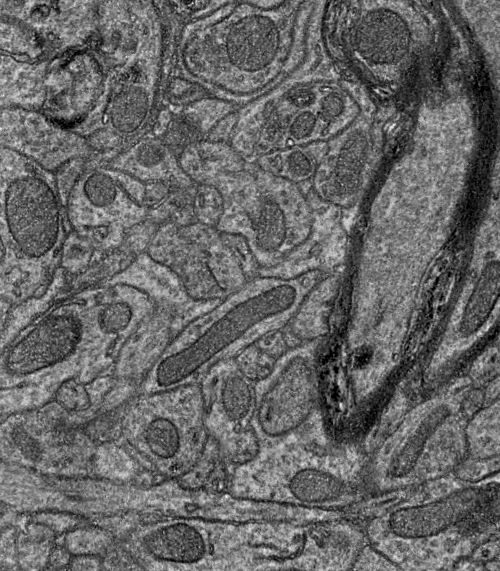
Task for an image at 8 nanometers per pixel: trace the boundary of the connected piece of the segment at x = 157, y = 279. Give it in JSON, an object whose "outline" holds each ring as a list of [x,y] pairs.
{"outline":[[[146,251],[137,254],[134,261],[126,269],[96,284],[94,287],[111,287],[118,284],[132,286],[146,293],[158,308],[169,310],[172,315],[170,324],[171,340],[176,338],[192,321],[211,312],[224,301],[220,298],[206,300],[193,299],[187,293],[179,276],[169,267],[155,262]]]}

